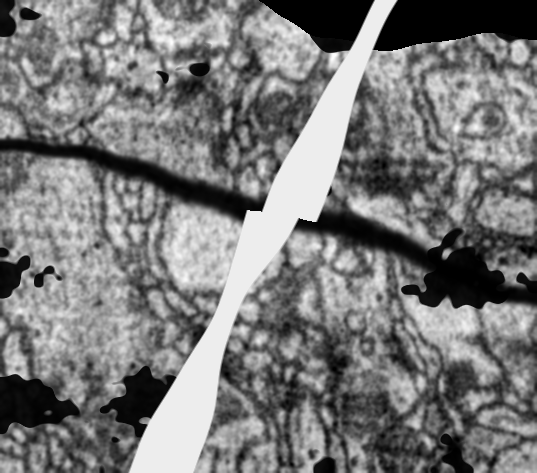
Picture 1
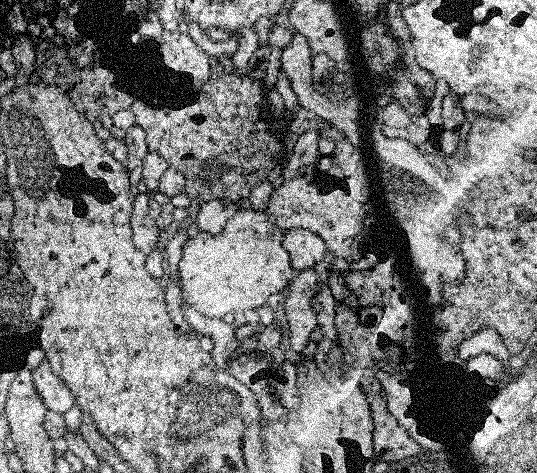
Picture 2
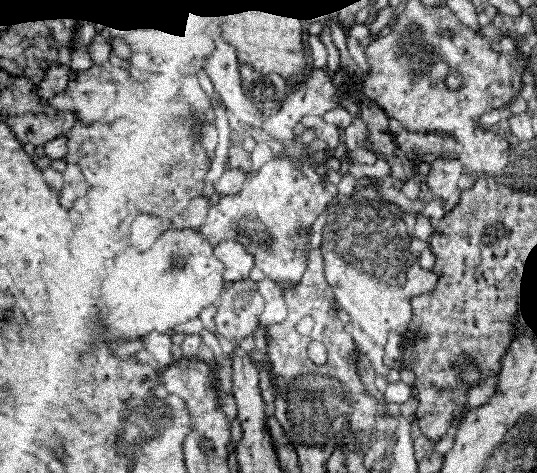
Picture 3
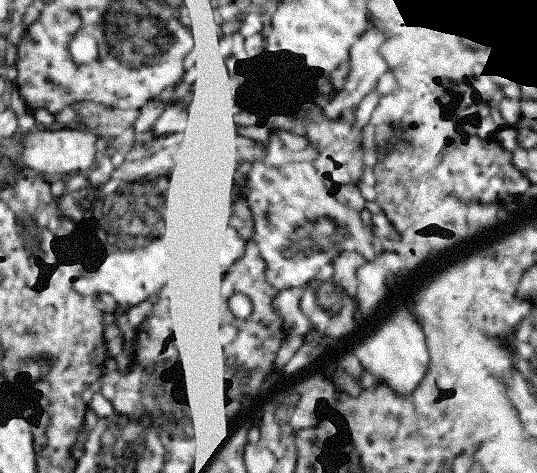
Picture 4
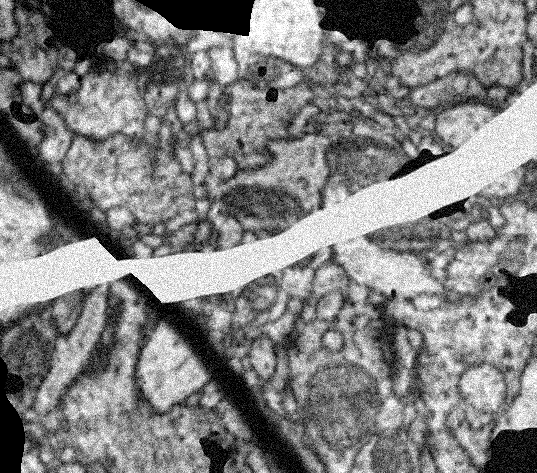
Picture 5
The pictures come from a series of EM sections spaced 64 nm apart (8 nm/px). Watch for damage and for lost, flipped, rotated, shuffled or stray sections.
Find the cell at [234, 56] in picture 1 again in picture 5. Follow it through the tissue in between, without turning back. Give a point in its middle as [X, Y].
[201, 63]

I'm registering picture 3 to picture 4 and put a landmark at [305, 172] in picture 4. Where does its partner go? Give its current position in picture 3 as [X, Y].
[269, 173]

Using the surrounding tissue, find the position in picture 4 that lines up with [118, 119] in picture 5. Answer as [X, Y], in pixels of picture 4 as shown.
[456, 189]

